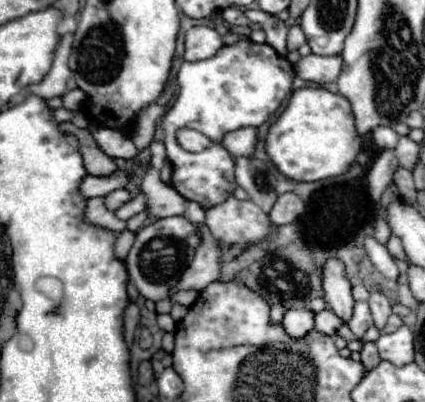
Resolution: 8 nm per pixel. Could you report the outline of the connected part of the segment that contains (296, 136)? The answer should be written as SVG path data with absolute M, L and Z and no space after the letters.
M315 86L293 90L287 108L271 124L265 138L265 152L271 162L285 178L295 182L315 182L347 172L361 146L363 138L355 130L347 98Z

